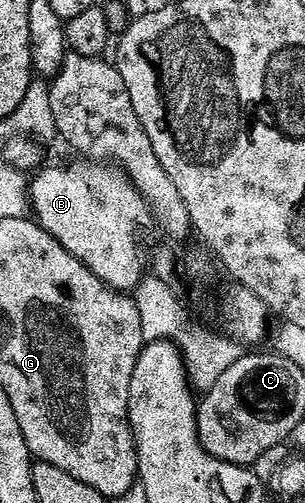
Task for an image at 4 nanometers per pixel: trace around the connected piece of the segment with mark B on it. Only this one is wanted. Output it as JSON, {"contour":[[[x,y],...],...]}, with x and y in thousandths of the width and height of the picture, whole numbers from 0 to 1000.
{"contour":[[[279,314],[243,320],[216,334],[138,332],[108,352],[125,350],[92,360],[105,427],[167,473],[246,505],[354,573],[420,583],[482,541],[482,493],[475,501],[462,467],[505,443],[489,404],[393,334]]]}

